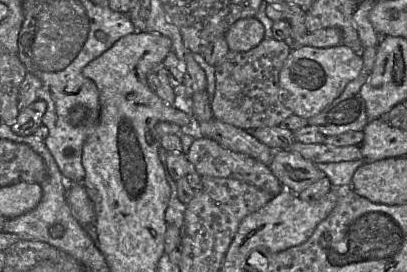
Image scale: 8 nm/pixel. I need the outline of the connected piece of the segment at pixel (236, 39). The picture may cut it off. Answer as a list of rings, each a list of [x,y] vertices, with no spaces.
[[[256,17],[237,20],[225,34],[229,50],[245,52],[265,38],[265,28]]]

